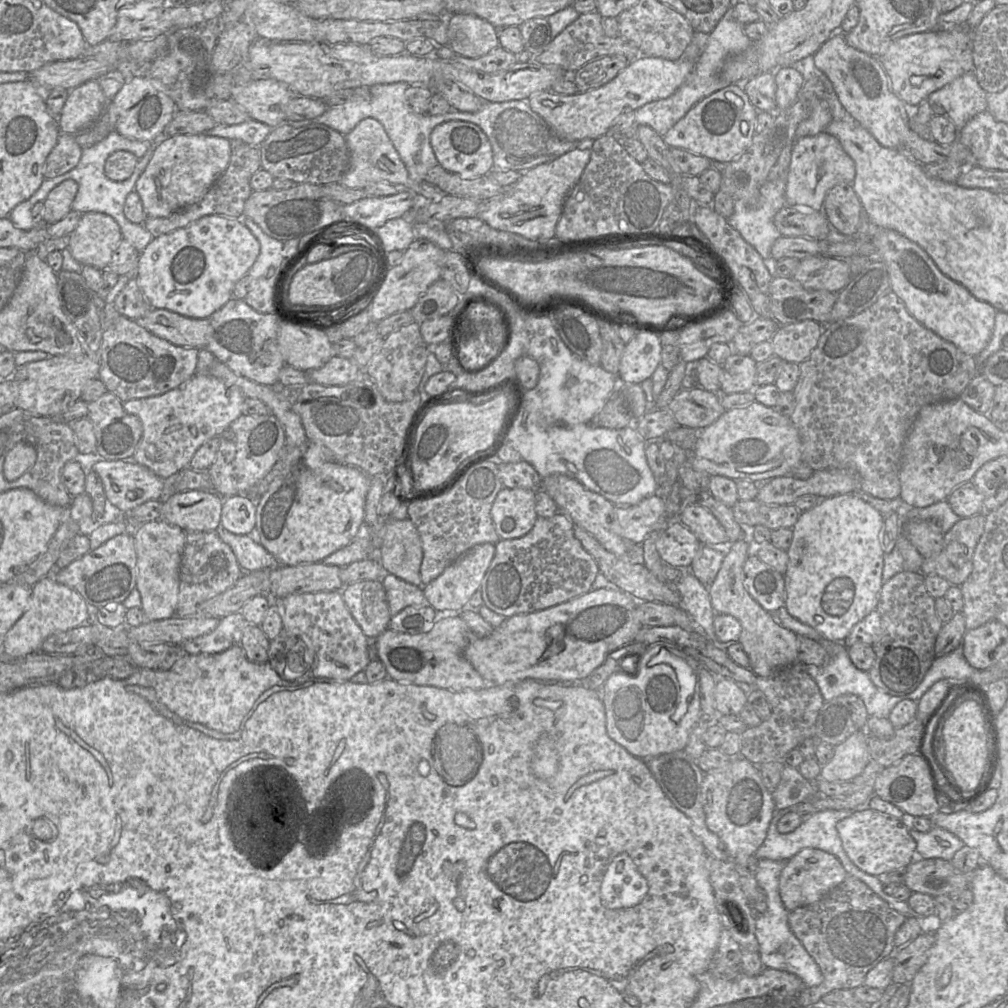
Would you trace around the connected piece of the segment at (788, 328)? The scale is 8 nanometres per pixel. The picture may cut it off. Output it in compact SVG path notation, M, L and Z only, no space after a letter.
M814 320L780 325L770 340L775 356L785 362L801 364L817 346L823 327Z

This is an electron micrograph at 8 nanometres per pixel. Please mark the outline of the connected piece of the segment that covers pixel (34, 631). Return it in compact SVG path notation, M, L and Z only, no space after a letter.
M52 575L43 577L31 587L31 603L28 609L7 632L1 648L1 656L18 659L40 652L48 636L83 625L87 619L88 605L74 589L58 583Z

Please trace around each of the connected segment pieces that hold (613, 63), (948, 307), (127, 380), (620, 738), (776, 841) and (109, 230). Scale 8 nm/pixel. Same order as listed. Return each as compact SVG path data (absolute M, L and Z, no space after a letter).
M622 55L598 57L573 73L578 93L596 89L612 80L629 61Z
M872 226L871 239L876 247L876 258L888 269L891 290L909 313L924 327L965 354L977 357L991 339L997 310L944 275L925 250L898 232Z
M120 315L102 333L98 378L105 384L107 391L116 395L122 402L161 395L184 384L195 374L199 350L174 345L155 336L135 320Z
M653 644L647 646L645 653L634 662L634 673L615 672L611 674L600 689L601 701L605 709L606 732L607 735L617 744L622 746L634 757L639 759L650 759L662 754L684 750L690 734L700 716L700 684L698 679L699 663L692 657L666 644Z
M789 807L785 809L776 809L773 819L767 830L766 838L763 844L758 848L754 857L756 859L769 859L773 861L788 861L799 851L805 848L816 848L835 855L841 862L842 866L849 875L852 875L862 882L864 882L871 890L873 890L877 895L879 895L884 901L886 901L893 909L907 917L917 917L917 915L909 906L907 900L899 901L895 899L892 895L889 895L883 891L882 883L879 877L867 874L861 871L853 862L849 859L846 852L843 849L841 838L838 834L836 825L837 823L849 816L856 810L824 810L812 813L809 817L803 817L802 824L796 828L794 831L786 834L781 834L777 830L777 822L779 819L789 812Z
M88 212L82 214L76 229L70 234L68 249L83 266L105 271L122 239L121 229L112 217Z

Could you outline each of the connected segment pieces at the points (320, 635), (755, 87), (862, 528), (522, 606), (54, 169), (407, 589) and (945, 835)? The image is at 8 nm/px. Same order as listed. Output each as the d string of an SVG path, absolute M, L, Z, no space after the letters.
M341 591L291 594L273 601L279 608L282 630L301 639L307 646L313 646L315 652L313 677L349 680L358 672L365 670L370 662L368 637L346 607Z
M765 72L747 80L743 83L742 89L759 112L770 114L777 112L776 83L773 72Z
M851 493L824 498L818 505L802 512L792 527L792 542L787 550L789 561L784 574L784 607L788 613L801 623L812 627L823 638L843 642L854 625L877 607L883 585L883 526L884 516L869 503Z
M558 511L552 517L538 517L526 535L500 539L495 544L494 557L480 587L483 605L505 618L544 610L589 592L597 573L595 560L574 536L574 524L563 512Z
M61 133L46 159L44 178L52 179L74 169L80 161L82 150L75 135Z
M384 573L381 582L387 595L391 617L408 606L428 605L423 587L406 582L390 573Z
M936 826L928 832L910 829L909 833L916 842L916 856L922 859L951 861L955 853L965 845L956 835Z

